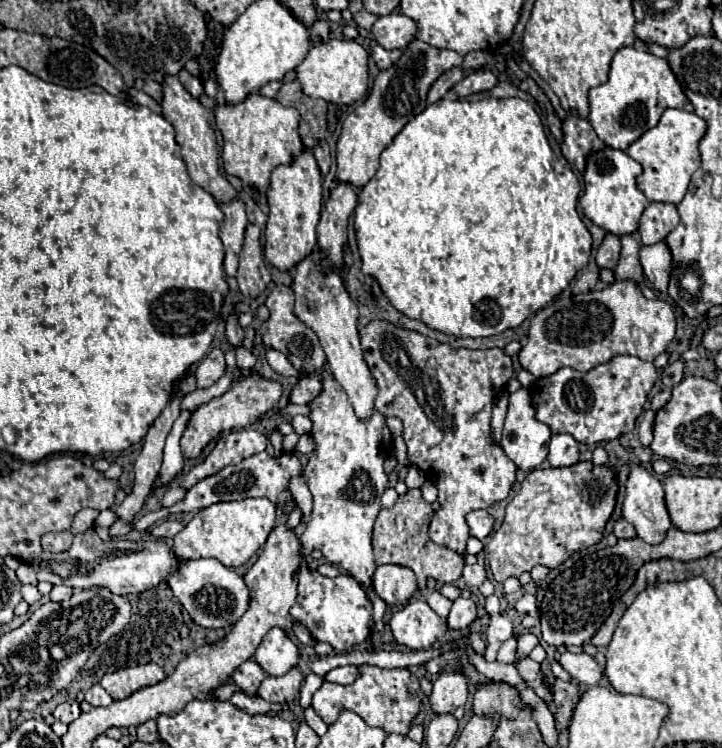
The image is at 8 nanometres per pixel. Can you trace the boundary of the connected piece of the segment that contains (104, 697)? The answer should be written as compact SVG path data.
M95 684L95 686L91 686L91 688L87 690L85 700L87 700L91 706L109 706L109 704L113 702L113 698L111 698L99 684Z

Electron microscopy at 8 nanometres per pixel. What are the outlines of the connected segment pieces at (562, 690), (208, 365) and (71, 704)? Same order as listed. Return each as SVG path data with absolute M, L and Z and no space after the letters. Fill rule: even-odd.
M555 680L553 682L553 702L557 706L557 710L553 714L555 716L555 728L557 728L557 732L561 732L567 728L571 714L573 714L573 708L579 702L579 688L571 682Z
M213 348L197 366L195 378L199 388L209 388L225 374L225 358L219 348Z
M69 700L69 702L63 702L59 704L55 710L53 710L53 716L57 720L61 720L63 724L71 724L75 718L79 718L81 710L79 710L79 704L75 700Z

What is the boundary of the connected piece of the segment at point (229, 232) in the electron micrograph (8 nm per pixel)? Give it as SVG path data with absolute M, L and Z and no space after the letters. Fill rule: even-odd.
M233 200L231 204L221 204L221 212L225 214L219 238L225 246L225 274L235 276L237 274L237 262L239 262L239 252L243 246L243 234L247 226L247 216L245 216L245 204L241 200Z

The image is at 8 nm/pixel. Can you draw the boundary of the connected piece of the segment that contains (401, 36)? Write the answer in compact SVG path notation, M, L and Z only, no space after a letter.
M387 14L381 16L375 26L373 26L373 36L375 40L385 48L385 50L395 50L395 48L407 48L415 40L417 24L415 20L409 20L405 14Z

